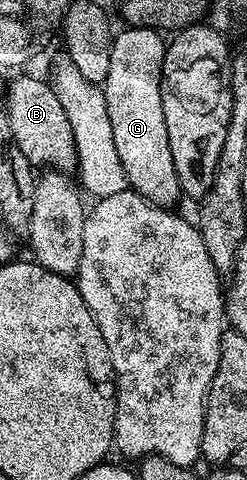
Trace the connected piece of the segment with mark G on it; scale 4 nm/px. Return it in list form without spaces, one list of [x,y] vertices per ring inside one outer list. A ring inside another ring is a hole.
[[[131,26],[121,27],[121,32],[117,31],[112,37],[112,49],[110,50],[110,70],[106,70],[106,78],[102,85],[106,100],[106,111],[110,116],[110,125],[113,131],[114,147],[118,150],[125,176],[128,179],[128,188],[136,192],[142,198],[146,198],[152,204],[157,204],[160,208],[171,209],[172,203],[176,199],[181,199],[180,183],[178,182],[178,170],[174,170],[174,158],[170,154],[170,138],[166,138],[166,118],[162,114],[162,62],[164,61],[164,49],[166,40],[157,29],[154,28],[134,28]]]

